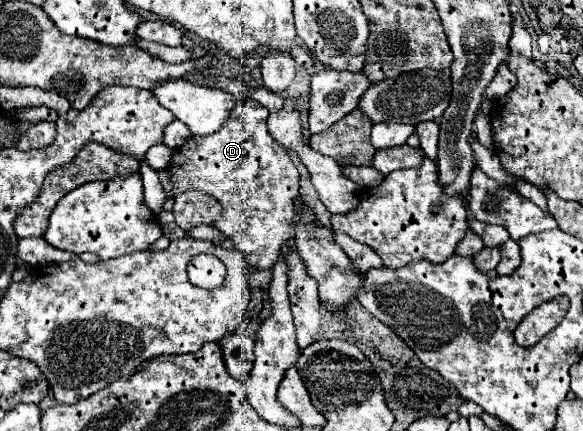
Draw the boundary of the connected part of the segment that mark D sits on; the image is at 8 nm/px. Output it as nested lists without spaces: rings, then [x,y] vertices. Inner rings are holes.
[[[244,101],[242,103],[242,113],[240,117],[228,119],[216,133],[206,135],[206,137],[198,137],[192,135],[184,141],[182,147],[178,147],[172,155],[168,173],[170,173],[170,181],[174,185],[172,193],[168,197],[176,197],[178,193],[184,193],[188,189],[194,191],[202,191],[206,195],[212,195],[222,207],[222,217],[216,219],[214,227],[224,233],[226,237],[230,237],[235,248],[242,253],[242,257],[254,267],[254,269],[272,269],[272,265],[276,265],[280,251],[282,251],[282,243],[286,239],[292,237],[294,233],[294,197],[298,195],[300,189],[300,177],[298,177],[298,169],[296,165],[290,161],[290,157],[286,155],[286,151],[268,135],[266,129],[266,119],[268,119],[268,109],[262,107],[256,101]]]

